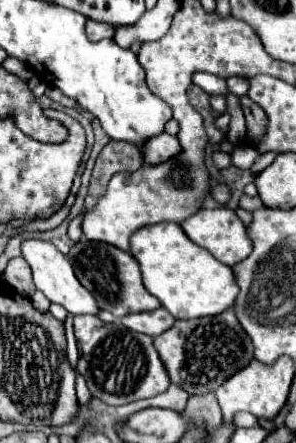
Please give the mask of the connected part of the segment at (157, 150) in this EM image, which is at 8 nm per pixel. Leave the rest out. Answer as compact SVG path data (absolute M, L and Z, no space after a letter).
M159 133L151 139L147 139L141 147L143 147L141 149L143 159L149 165L155 165L159 161L167 161L167 157L173 157L175 153L179 153L179 141L177 141L177 137L173 137L169 133Z

